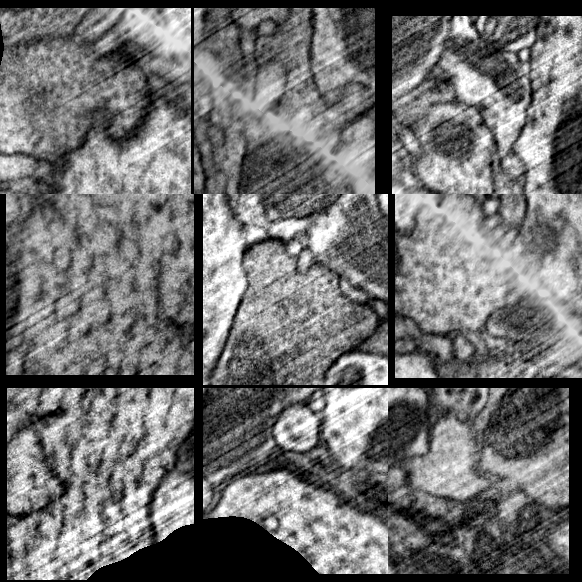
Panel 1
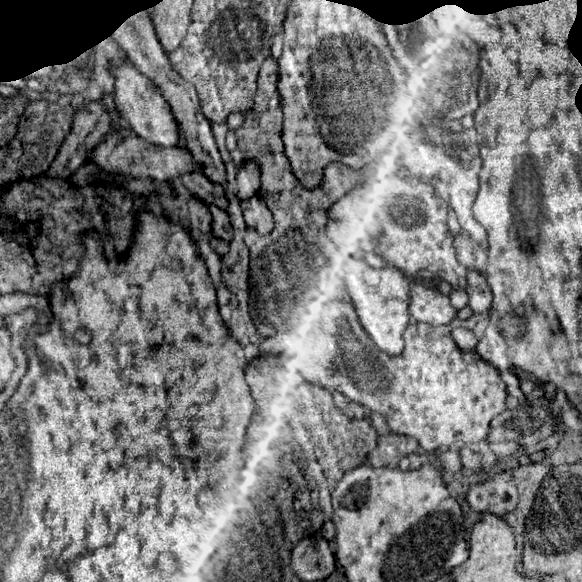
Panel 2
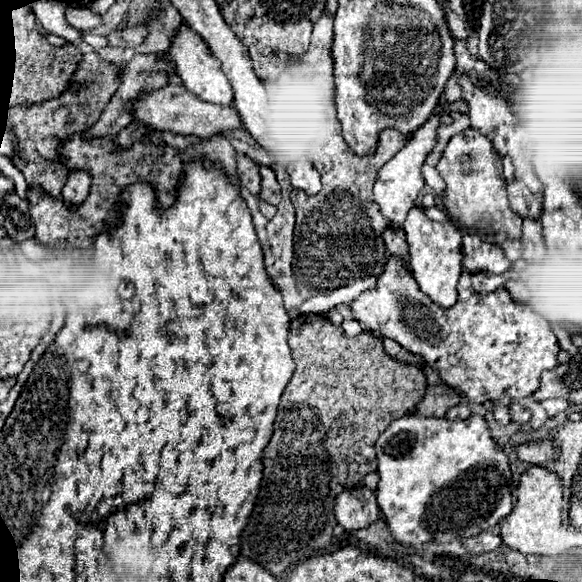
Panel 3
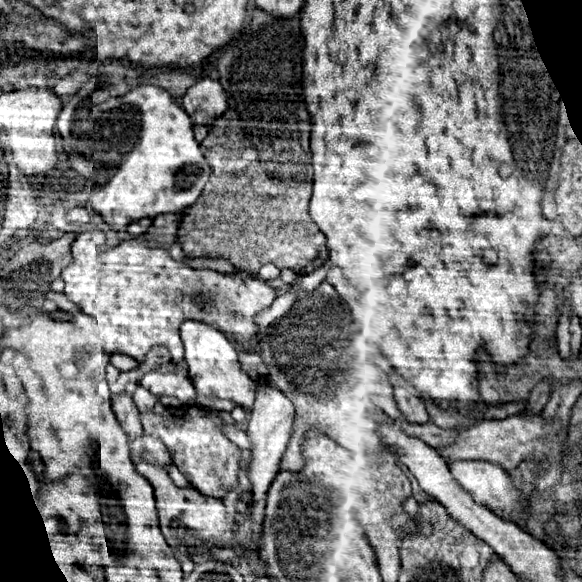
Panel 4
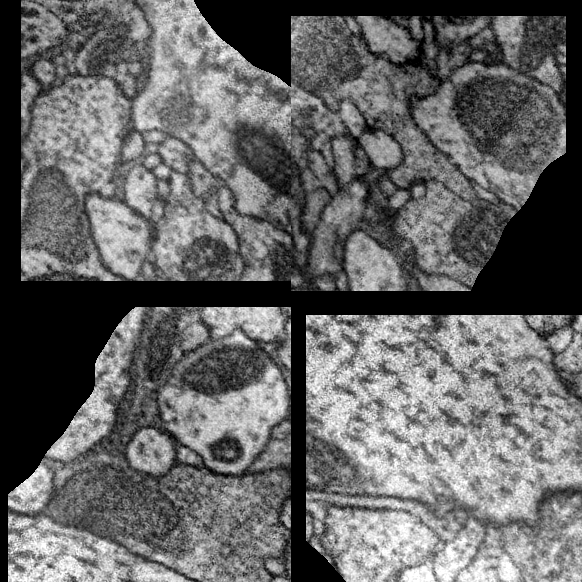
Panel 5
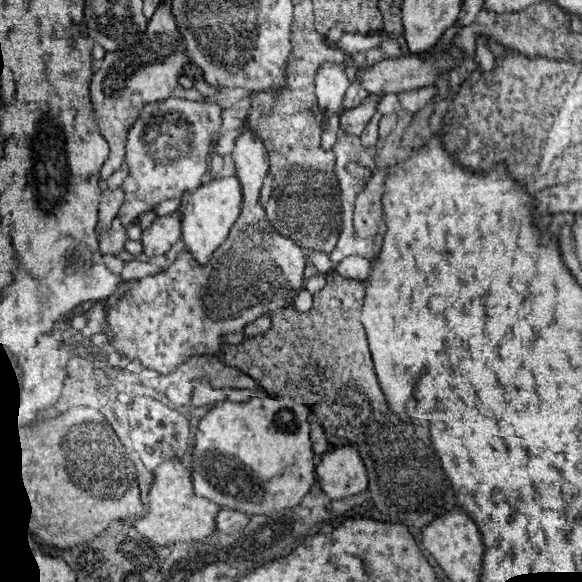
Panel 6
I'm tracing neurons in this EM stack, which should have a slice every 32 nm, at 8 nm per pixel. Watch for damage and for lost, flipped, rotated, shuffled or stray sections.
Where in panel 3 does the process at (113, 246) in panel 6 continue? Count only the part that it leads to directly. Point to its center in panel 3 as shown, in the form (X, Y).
(532, 241)

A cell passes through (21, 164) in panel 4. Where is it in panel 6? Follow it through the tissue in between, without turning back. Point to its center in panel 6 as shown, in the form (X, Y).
(175, 514)

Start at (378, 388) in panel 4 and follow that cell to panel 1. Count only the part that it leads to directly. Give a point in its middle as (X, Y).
(220, 114)

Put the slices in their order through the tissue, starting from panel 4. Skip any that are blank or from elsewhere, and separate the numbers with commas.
4, 3, 2, 1, 5, 6

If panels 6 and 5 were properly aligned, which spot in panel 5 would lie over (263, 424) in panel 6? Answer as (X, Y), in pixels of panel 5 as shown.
(242, 429)

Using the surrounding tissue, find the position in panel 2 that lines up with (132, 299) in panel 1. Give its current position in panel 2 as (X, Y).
(143, 441)

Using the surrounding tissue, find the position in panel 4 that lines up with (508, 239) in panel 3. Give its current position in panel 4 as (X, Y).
(151, 406)

